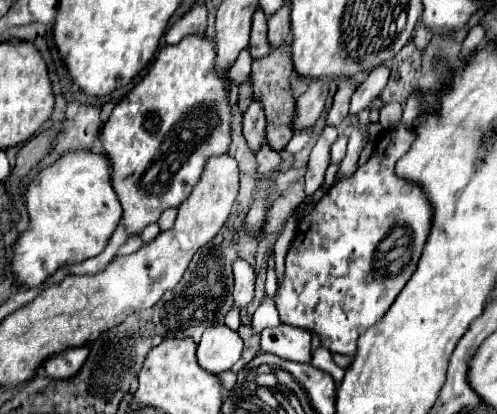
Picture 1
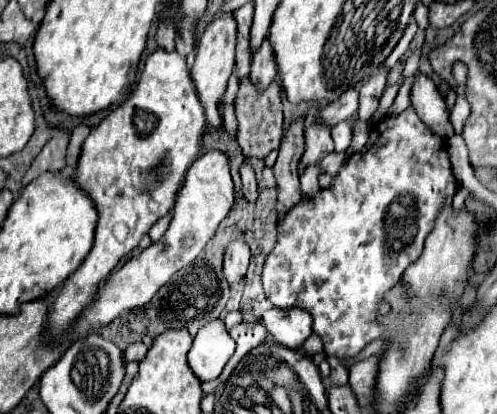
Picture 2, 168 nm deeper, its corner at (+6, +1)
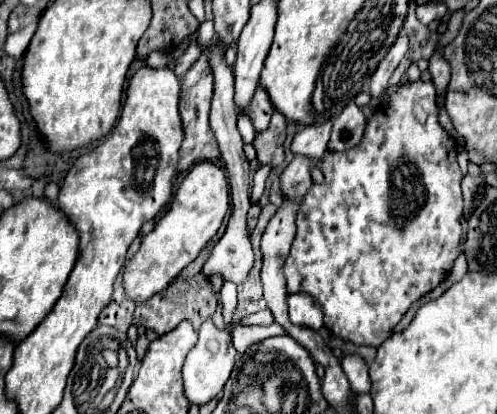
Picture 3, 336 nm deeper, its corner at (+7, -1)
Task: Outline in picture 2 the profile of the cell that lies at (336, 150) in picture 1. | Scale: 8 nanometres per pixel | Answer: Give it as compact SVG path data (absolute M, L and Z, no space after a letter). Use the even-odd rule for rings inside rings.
M346 121L338 123L338 125L332 129L332 139L334 139L334 145L336 145L336 147L334 147L336 153L346 151L348 145L350 145L350 141L352 141L352 127L350 127Z

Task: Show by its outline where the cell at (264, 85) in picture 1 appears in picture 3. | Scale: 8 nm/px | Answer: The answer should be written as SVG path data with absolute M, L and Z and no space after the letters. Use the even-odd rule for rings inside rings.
M279 111L273 113L271 125L267 131L259 133L253 141L253 147L257 151L259 165L271 165L277 167L283 163L283 141L285 141L285 117L281 117Z

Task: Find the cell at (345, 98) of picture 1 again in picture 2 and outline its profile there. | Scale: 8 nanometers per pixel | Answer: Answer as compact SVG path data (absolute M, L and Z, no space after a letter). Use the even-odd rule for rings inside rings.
M314 123L312 127L306 129L306 149L302 155L304 165L312 165L318 159L322 159L326 153L334 151L330 133L332 133L332 127L326 127L324 123Z

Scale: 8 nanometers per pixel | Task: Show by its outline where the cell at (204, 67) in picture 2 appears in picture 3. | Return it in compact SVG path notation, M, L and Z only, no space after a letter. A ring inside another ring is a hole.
M205 55L199 57L199 61L185 73L181 81L181 119L185 125L185 139L181 143L181 159L177 163L177 173L187 171L191 165L199 161L215 161L221 159L221 151L217 151L215 135L209 127L209 109L211 109L211 97L213 97L213 71Z

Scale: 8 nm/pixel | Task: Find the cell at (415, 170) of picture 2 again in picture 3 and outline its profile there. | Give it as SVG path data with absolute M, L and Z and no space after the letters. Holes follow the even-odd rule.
M405 81L385 105L377 107L375 113L369 119L367 131L363 135L363 141L349 149L349 151L327 151L321 161L321 171L325 175L325 181L321 185L313 185L311 191L305 195L295 223L297 223L297 233L291 245L291 251L285 259L285 277L287 277L287 289L289 293L309 293L325 313L325 327L331 329L337 337L351 341L355 345L371 345L379 347L395 329L395 325L403 319L403 315L411 309L415 301L419 301L423 295L433 291L451 271L455 259L461 253L461 239L463 239L463 227L461 227L461 213L463 213L463 197L461 197L461 179L463 173L457 163L457 145L455 139L439 125L437 121L437 103L435 103L437 91L431 81Z

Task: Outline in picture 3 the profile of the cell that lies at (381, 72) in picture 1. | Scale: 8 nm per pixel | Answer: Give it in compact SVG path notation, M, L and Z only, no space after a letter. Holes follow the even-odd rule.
M325 121L321 125L309 125L293 137L291 151L293 155L321 159L323 153L327 151L329 135L331 135L331 121Z

